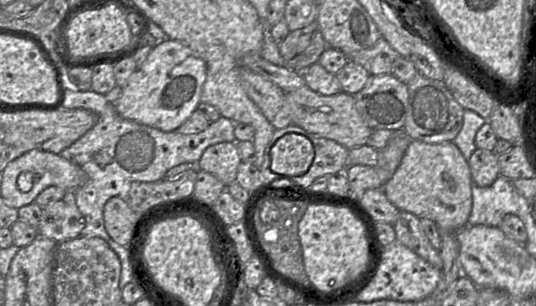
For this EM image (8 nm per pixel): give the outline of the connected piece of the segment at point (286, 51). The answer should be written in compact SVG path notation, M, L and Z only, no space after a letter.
M315 20L303 28L290 31L279 45L279 52L284 60L284 67L302 73L318 62L327 47Z

